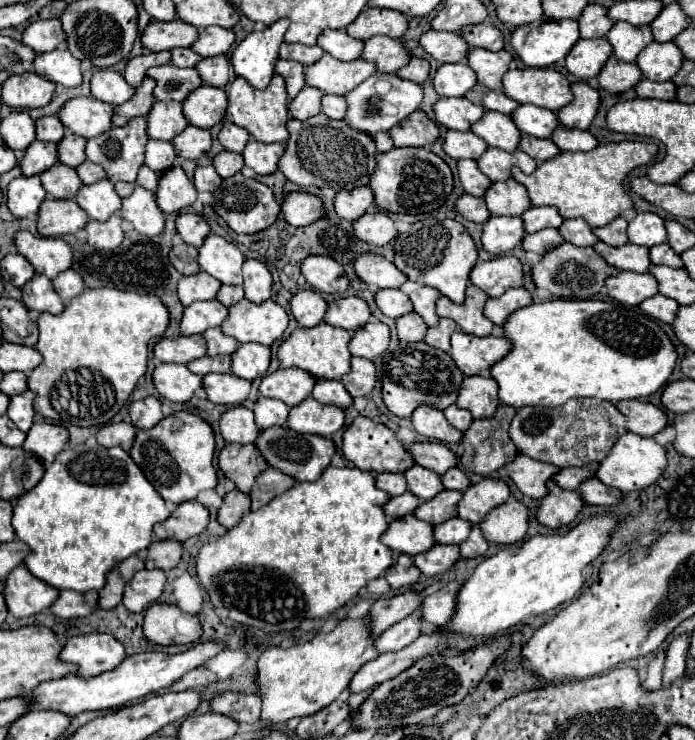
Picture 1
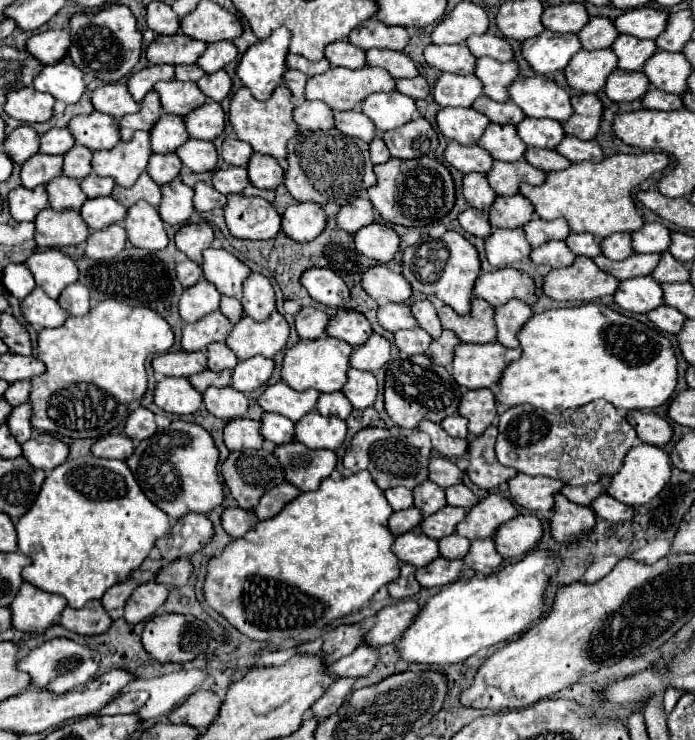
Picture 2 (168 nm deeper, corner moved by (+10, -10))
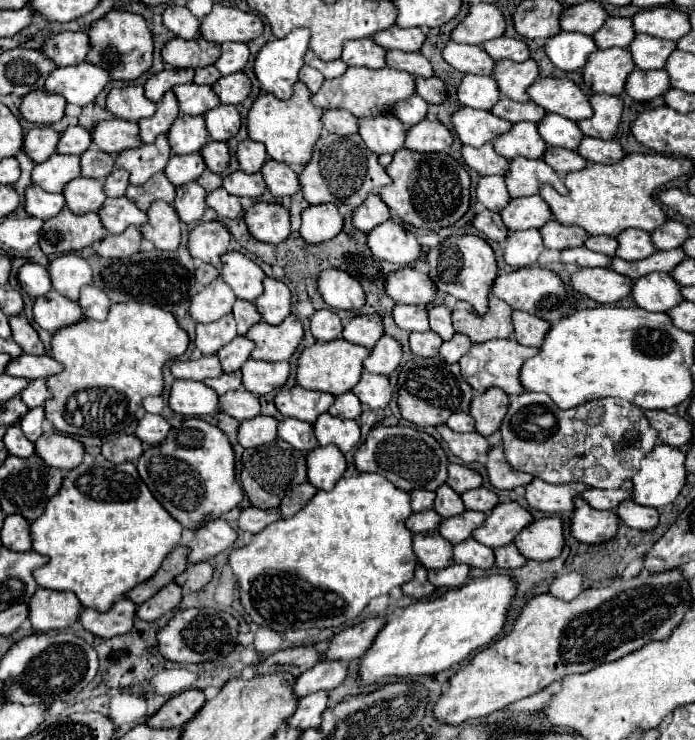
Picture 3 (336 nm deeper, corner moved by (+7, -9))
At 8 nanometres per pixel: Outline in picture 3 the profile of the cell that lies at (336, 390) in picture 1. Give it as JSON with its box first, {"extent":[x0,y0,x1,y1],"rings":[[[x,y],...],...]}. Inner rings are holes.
{"extent":[329,392,361,418],"rings":[[[345,392],[339,394],[333,402],[333,406],[329,408],[329,414],[339,416],[339,418],[357,418],[361,416],[361,402],[357,400],[357,396],[353,392]]]}

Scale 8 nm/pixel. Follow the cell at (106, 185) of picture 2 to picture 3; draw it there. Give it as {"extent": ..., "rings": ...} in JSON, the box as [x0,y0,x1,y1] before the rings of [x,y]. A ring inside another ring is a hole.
{"extent":[103,168,129,196],"rings":[[[115,168],[107,178],[105,178],[105,184],[103,184],[103,190],[107,196],[123,196],[125,194],[125,188],[129,184],[129,174],[121,168]]]}

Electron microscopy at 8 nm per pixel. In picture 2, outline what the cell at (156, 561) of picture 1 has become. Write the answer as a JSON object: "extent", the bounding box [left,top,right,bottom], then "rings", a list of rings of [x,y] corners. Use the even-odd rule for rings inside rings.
{"extent":[156,557,192,587],"rings":[[[188,557],[176,559],[174,563],[166,565],[160,573],[156,583],[164,583],[168,587],[184,587],[192,575],[192,561]]]}

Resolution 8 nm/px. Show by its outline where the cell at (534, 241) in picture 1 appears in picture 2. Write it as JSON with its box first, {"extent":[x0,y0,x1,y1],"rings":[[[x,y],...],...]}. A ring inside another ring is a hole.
{"extent":[530,241,576,267],"rings":[[[564,241],[546,243],[542,247],[536,247],[530,255],[530,259],[538,265],[550,265],[550,267],[568,267],[574,263],[576,255],[566,247]]]}

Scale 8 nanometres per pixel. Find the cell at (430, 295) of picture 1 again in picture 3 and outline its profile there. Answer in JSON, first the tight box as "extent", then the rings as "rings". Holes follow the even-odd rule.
{"extent":[427,306,455,340],"rings":[[[429,306],[427,316],[429,316],[429,326],[433,332],[437,332],[443,340],[453,338],[455,330],[451,324],[451,312],[445,306]]]}

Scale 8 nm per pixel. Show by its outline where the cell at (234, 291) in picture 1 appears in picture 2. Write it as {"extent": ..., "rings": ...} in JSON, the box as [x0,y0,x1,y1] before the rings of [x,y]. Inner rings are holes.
{"extent":[220,297,244,323],"rings":[[[222,297],[220,311],[222,311],[232,323],[238,323],[238,321],[242,319],[242,315],[244,315],[242,303],[240,303],[236,297]]]}

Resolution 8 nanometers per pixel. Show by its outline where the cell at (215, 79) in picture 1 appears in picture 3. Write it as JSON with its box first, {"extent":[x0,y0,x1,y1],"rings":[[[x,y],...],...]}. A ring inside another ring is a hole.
{"extent":[211,72,251,104],"rings":[[[237,72],[231,76],[219,78],[211,88],[215,90],[215,94],[223,104],[239,104],[247,98],[251,90],[251,82],[243,72]]]}

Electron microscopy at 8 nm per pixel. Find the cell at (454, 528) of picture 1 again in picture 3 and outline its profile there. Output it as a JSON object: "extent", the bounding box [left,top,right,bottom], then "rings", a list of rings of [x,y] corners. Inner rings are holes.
{"extent":[453,538,493,568],"rings":[[[469,538],[453,546],[453,560],[463,562],[477,568],[491,568],[493,566],[493,550],[479,544],[477,540]]]}

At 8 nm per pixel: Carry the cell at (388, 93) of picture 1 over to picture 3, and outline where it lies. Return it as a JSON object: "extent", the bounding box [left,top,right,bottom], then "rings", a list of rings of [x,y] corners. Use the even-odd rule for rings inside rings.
{"extent":[391,94,427,128],"rings":[[[413,94],[413,96],[407,98],[407,100],[395,102],[391,114],[393,114],[395,118],[399,118],[399,120],[409,128],[409,126],[421,122],[421,120],[427,116],[427,102],[421,100],[417,94]]]}

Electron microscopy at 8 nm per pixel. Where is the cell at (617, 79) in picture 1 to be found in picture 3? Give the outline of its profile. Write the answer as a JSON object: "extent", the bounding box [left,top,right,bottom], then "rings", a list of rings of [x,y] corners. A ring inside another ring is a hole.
{"extent":[625,70,671,102],"rings":[[[635,70],[633,74],[629,74],[629,80],[625,80],[625,92],[639,102],[647,102],[657,96],[663,96],[669,88],[671,88],[669,76],[665,70],[657,70],[657,72]]]}

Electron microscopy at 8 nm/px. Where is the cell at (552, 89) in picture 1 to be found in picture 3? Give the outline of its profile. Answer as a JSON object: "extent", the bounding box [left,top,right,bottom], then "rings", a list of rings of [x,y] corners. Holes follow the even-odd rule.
{"extent":[527,78,593,122],"rings":[[[539,78],[527,88],[527,94],[545,112],[555,112],[575,122],[593,114],[585,92],[565,78]]]}

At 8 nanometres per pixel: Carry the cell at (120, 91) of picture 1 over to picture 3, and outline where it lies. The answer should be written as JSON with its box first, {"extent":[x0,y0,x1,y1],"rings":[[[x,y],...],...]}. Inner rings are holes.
{"extent":[107,86,155,122],"rings":[[[125,86],[113,88],[107,94],[107,110],[115,118],[137,122],[141,118],[155,114],[155,102],[147,100],[143,94],[143,86]]]}

